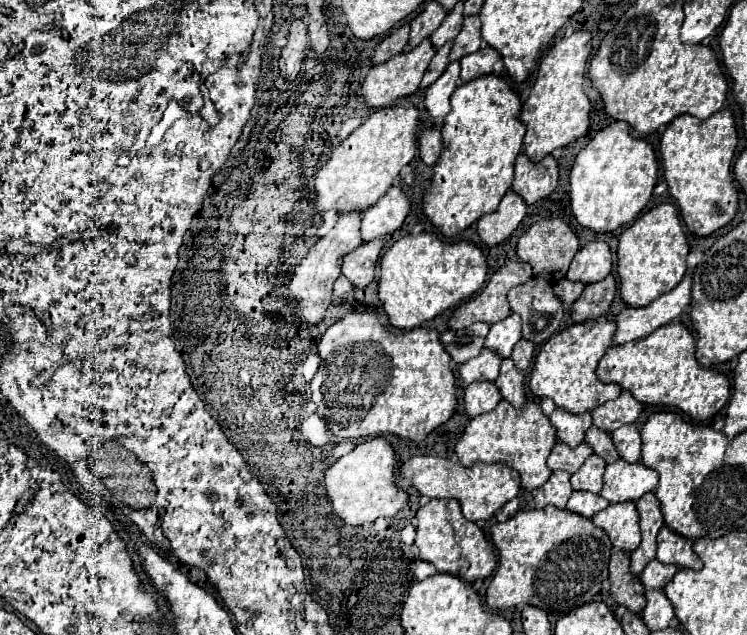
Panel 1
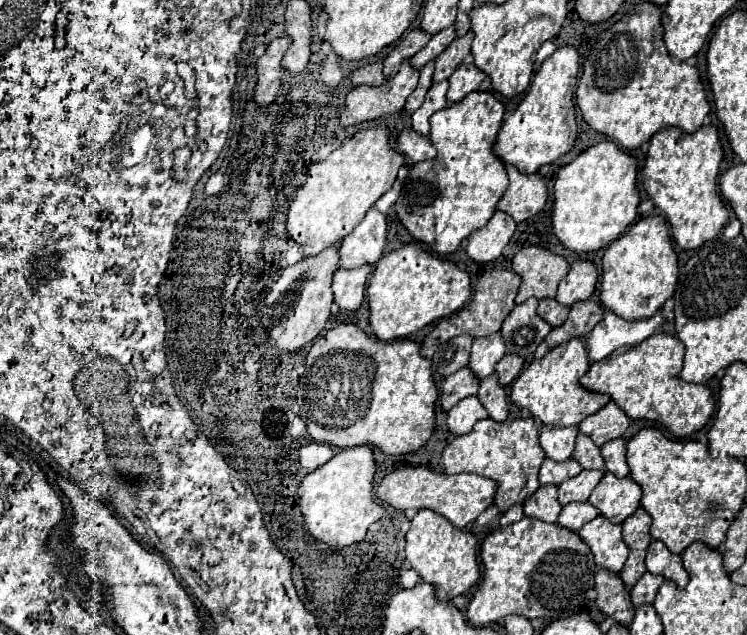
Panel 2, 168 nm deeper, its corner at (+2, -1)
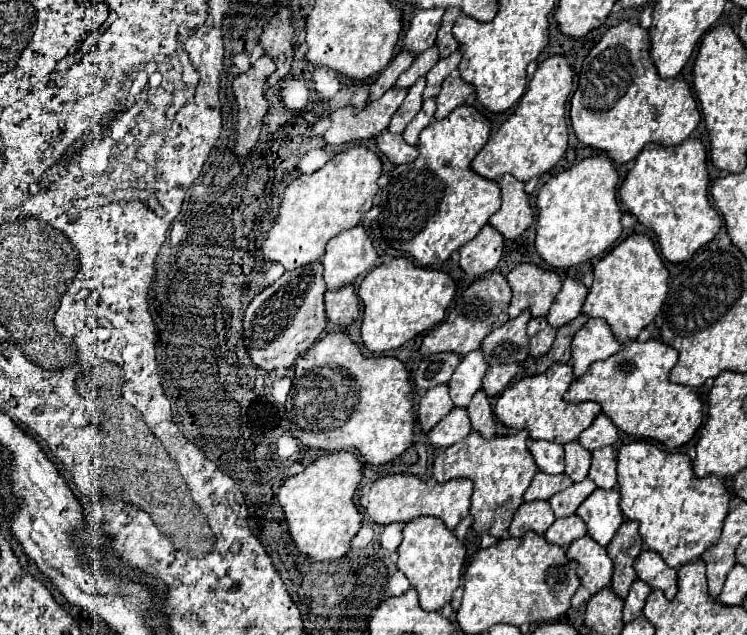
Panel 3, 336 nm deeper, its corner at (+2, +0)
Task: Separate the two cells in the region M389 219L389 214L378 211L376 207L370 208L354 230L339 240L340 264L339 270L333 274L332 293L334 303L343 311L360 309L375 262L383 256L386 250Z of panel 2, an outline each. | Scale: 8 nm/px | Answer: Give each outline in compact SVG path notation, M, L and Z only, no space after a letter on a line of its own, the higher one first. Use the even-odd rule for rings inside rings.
M370 208L354 230L339 240L339 269L374 266L386 250L389 219L389 214Z
M363 265L353 269L336 270L333 274L332 293L334 303L340 309L343 311L360 309L373 269L373 265Z

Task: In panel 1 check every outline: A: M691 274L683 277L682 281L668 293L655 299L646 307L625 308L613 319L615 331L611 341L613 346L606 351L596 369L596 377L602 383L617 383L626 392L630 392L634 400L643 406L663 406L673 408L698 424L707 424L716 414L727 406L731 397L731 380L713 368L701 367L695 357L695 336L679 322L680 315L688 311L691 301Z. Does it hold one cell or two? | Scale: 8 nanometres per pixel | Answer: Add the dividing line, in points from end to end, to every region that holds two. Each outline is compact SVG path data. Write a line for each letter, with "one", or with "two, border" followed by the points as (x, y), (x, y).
A: two, border (678, 321), (675, 320), (663, 324), (641, 339), (630, 340), (613, 346)

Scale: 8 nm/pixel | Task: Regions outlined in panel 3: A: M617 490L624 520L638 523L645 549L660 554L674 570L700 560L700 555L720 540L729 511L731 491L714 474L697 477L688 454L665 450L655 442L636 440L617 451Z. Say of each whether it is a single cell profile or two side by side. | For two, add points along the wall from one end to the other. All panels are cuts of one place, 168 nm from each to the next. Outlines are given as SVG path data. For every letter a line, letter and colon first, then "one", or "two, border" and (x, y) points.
A: one

